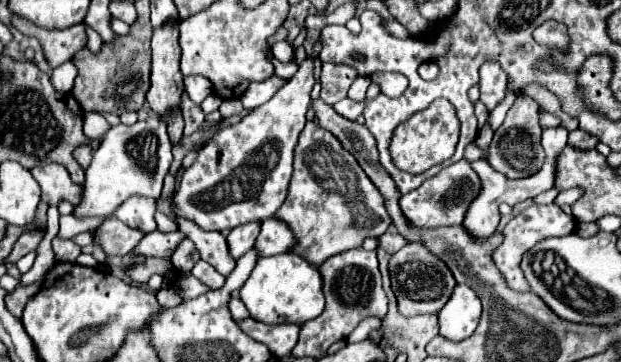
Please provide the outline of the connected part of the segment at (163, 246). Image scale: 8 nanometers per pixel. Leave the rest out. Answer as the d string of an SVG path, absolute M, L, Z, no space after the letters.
M155 230L153 234L147 234L147 236L139 242L139 246L135 248L135 252L141 254L141 256L169 258L183 238L185 238L185 234L183 234L181 230L169 232L169 234L163 234L163 232Z

